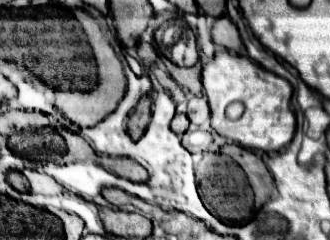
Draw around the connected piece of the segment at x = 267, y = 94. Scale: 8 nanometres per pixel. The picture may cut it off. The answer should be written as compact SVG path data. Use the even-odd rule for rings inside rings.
M221 49L209 63L203 65L201 83L211 107L211 127L219 135L247 149L261 149L267 153L291 143L295 133L295 113L291 111L293 89L289 81L263 69L245 55ZM233 101L241 101L245 105L245 113L229 110L229 103Z

